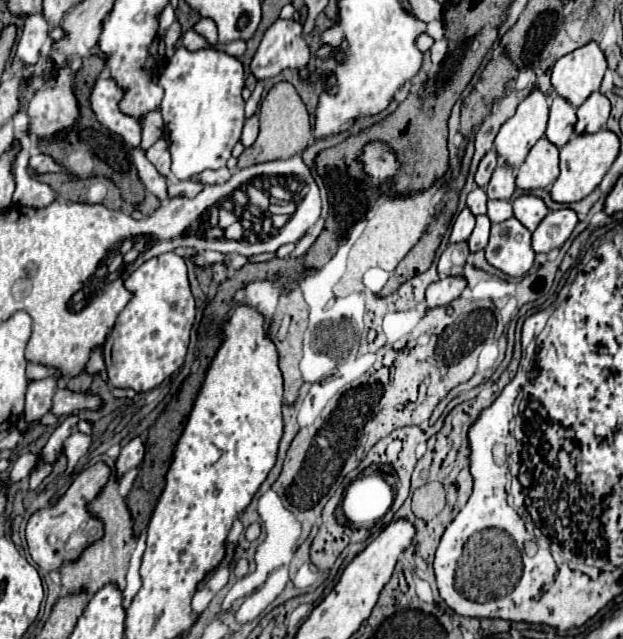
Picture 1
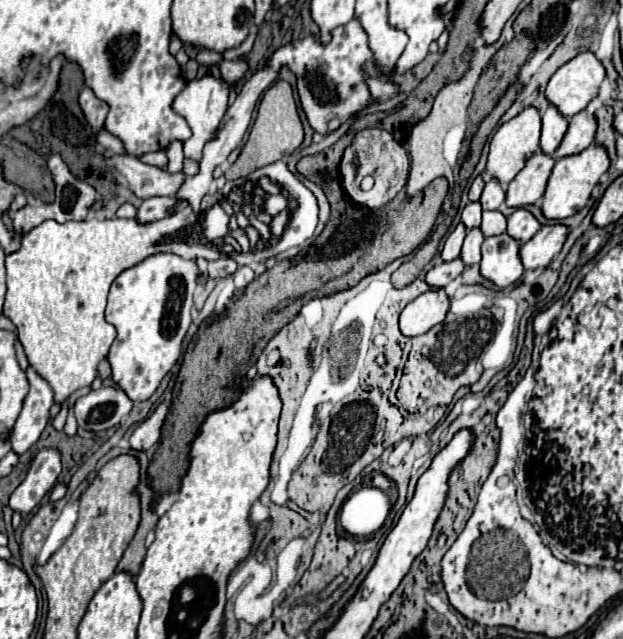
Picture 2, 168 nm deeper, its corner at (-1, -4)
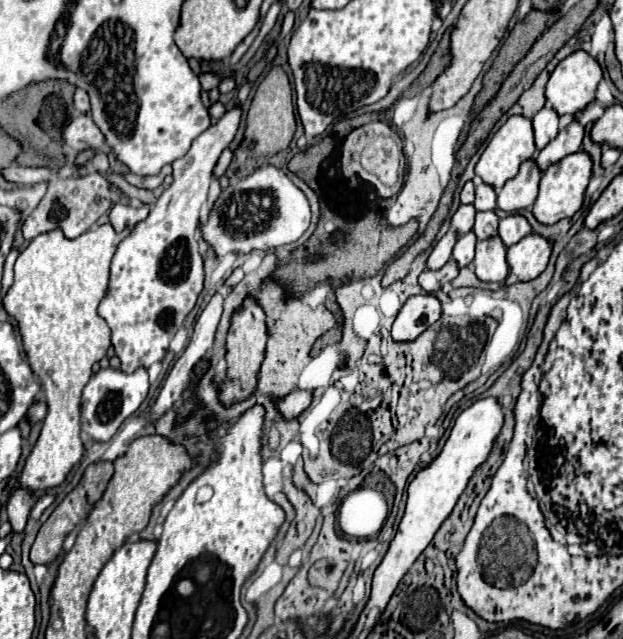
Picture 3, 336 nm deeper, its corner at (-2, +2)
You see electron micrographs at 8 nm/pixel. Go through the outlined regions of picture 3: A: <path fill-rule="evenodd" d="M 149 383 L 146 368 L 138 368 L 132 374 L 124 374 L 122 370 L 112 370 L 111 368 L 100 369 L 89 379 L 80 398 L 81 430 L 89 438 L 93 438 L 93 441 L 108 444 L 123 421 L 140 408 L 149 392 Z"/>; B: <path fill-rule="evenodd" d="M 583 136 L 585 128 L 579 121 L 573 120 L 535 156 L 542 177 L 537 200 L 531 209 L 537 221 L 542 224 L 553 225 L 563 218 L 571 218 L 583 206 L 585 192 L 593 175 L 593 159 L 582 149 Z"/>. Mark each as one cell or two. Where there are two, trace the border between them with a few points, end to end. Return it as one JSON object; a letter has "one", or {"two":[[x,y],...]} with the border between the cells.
{"A":"one","B":{"two":[[581,149],[568,153],[542,171]]}}

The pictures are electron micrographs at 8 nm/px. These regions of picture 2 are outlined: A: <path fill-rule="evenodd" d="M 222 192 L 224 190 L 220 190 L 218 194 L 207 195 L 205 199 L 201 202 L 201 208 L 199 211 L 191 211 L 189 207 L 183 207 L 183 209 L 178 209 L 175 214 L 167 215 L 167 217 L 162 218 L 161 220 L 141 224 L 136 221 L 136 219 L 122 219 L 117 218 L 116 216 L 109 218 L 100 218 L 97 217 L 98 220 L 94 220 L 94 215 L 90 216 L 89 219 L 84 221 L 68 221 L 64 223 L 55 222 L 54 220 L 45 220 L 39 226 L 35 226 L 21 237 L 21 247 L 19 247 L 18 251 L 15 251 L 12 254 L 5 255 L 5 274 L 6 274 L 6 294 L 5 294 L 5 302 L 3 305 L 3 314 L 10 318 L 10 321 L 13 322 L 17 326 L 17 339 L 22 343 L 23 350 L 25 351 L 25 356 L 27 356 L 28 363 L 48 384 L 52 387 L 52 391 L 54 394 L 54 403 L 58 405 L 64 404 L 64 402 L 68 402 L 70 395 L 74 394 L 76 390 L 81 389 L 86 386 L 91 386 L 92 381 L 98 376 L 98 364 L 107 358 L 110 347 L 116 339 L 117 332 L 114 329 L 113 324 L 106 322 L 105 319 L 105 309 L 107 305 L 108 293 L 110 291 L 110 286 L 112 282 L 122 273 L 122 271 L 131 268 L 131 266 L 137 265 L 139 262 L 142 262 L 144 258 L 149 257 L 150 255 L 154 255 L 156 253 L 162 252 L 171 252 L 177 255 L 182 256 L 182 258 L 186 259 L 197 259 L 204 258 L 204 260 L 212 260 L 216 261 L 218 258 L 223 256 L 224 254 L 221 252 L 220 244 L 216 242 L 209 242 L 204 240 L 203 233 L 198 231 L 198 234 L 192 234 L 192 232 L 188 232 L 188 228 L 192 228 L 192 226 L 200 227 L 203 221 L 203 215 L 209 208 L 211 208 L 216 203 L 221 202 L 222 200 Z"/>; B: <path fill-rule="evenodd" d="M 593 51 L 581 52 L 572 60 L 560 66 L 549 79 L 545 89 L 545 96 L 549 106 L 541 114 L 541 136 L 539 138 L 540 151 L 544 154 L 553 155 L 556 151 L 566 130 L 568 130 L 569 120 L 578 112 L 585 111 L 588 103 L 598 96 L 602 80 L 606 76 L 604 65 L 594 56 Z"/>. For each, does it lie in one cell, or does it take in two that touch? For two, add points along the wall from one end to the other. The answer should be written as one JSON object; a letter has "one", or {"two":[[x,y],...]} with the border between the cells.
{"A":"one","B":{"two":[[549,105],[551,104],[568,121]]}}

